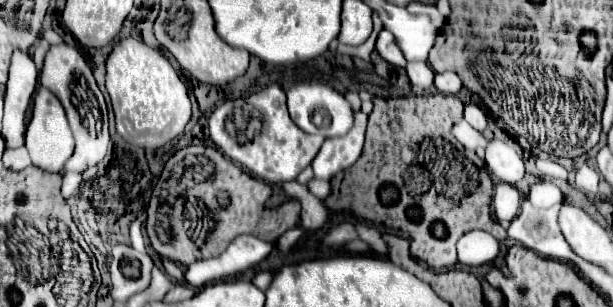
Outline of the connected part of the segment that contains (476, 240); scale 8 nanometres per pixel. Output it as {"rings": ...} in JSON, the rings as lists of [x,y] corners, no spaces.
{"rings":[[[473,230],[465,234],[457,242],[459,258],[495,258],[499,254],[499,242],[481,230]]]}

